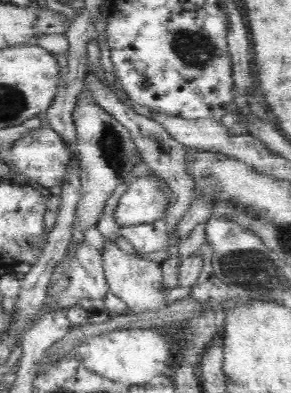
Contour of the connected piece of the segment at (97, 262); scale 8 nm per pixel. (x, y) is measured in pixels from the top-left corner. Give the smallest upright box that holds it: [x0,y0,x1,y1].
[48,244,111,309]

